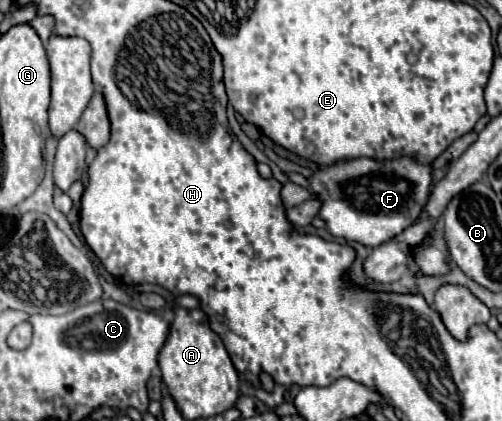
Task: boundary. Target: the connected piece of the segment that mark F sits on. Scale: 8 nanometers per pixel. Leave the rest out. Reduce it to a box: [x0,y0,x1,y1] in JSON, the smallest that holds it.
[310,158,432,248]

